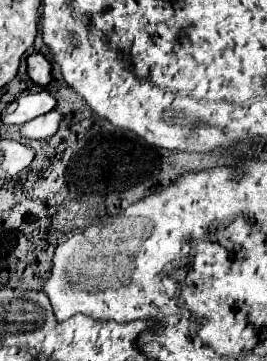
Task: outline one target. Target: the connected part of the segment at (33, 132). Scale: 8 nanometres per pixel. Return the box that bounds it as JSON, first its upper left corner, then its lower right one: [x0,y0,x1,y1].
[21,111,61,141]

